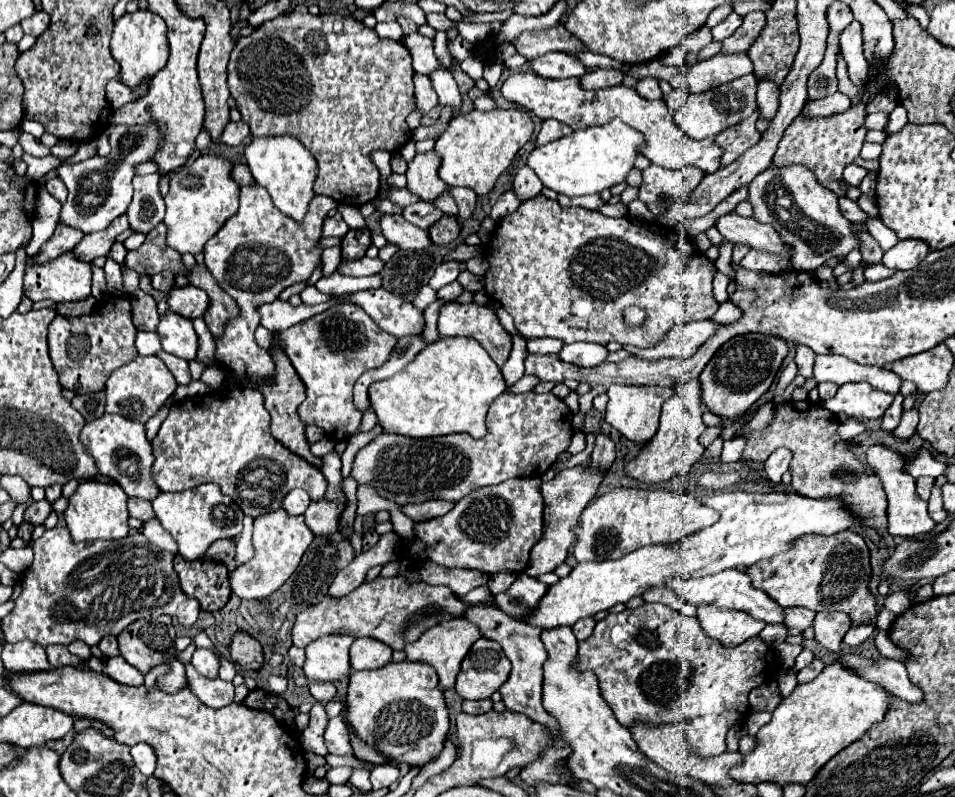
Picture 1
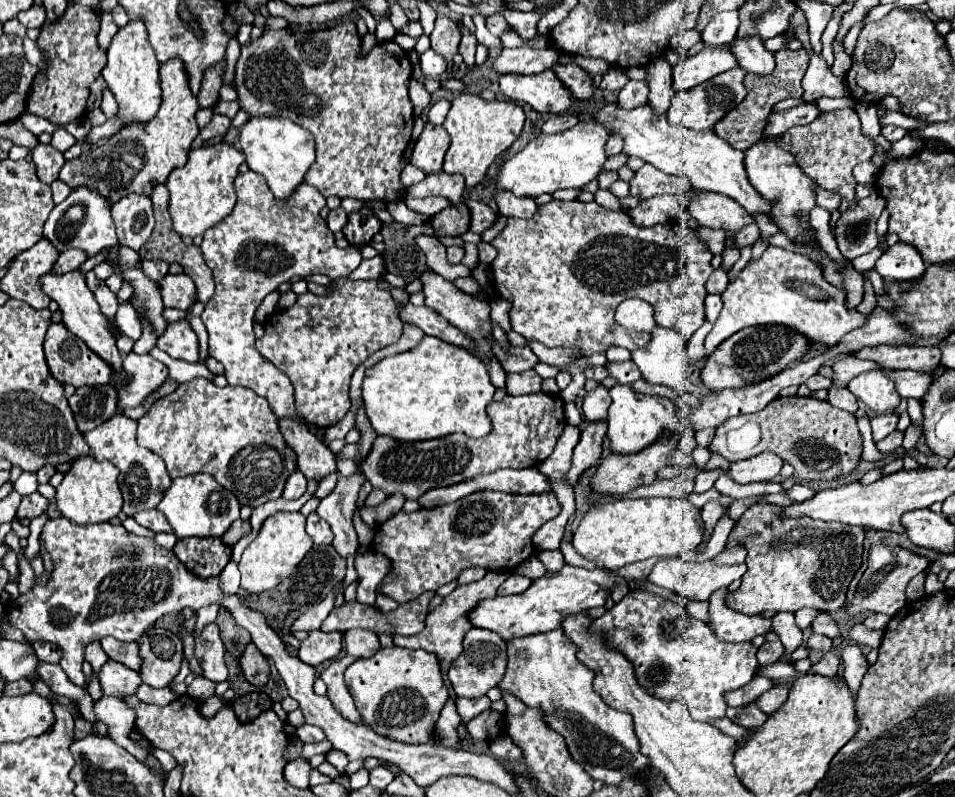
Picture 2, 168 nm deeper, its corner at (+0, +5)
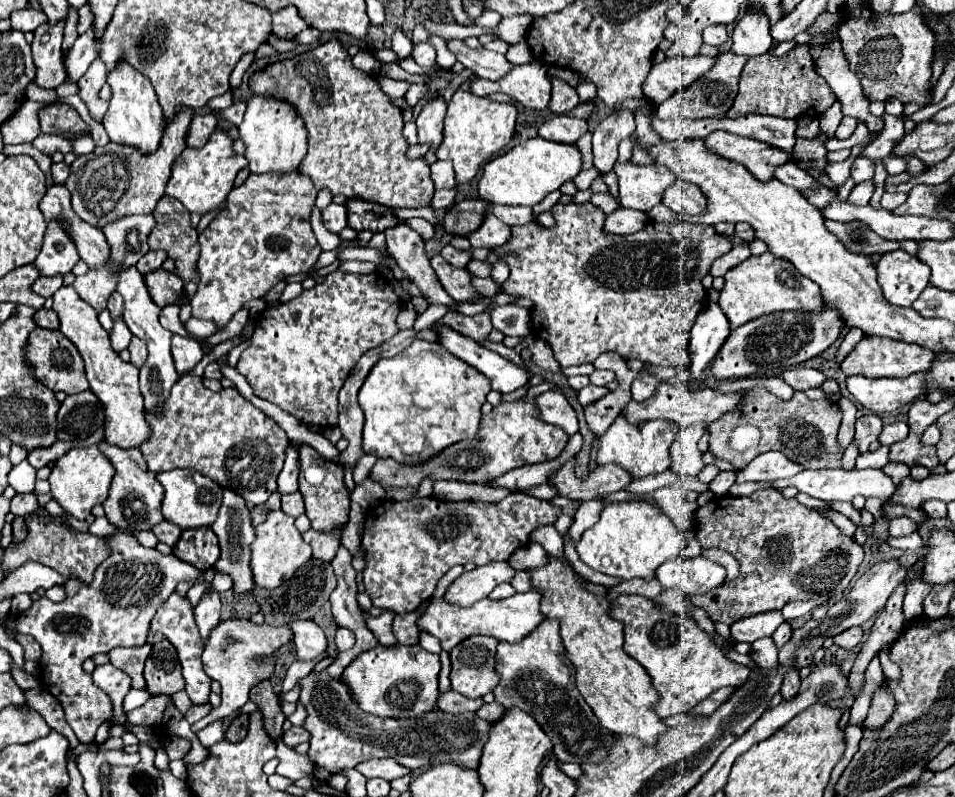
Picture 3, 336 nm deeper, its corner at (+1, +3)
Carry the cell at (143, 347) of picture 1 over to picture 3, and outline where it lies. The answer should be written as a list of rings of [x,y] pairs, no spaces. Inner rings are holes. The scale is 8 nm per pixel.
[[[119,317],[119,323],[113,323],[113,331],[109,333],[109,337],[111,337],[111,345],[113,345],[113,351],[123,351],[129,343],[131,343],[131,331],[127,329],[127,325],[125,325],[125,321]]]

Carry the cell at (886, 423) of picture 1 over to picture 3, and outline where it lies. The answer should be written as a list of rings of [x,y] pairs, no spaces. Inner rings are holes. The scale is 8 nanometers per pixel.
[[[863,415],[861,419],[857,419],[855,439],[857,439],[857,445],[859,445],[861,453],[865,453],[869,449],[869,445],[879,439],[881,431],[883,431],[881,417],[877,417],[877,415]]]

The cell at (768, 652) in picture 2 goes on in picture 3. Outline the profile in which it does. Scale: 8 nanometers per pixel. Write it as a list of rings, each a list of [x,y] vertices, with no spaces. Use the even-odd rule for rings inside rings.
[[[781,625],[775,633],[773,633],[773,641],[775,641],[775,647],[781,649],[787,641],[791,639],[791,629],[787,625]]]

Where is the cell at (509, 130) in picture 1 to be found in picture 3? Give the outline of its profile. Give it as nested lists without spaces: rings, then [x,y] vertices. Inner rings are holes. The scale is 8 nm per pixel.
[[[457,89],[447,109],[443,143],[437,149],[437,159],[449,159],[453,163],[457,183],[467,183],[475,179],[479,167],[511,141],[515,133],[515,119],[517,109],[513,103],[495,103],[469,91]]]

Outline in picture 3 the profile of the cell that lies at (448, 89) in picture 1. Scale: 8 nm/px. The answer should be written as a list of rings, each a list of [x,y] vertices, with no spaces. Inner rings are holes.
[[[427,41],[413,45],[413,57],[421,67],[433,67],[435,65],[435,49]]]

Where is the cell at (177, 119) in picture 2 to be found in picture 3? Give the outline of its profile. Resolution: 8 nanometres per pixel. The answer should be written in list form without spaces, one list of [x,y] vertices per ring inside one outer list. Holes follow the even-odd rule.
[[[179,107],[175,115],[167,119],[161,145],[153,153],[141,153],[131,145],[115,145],[109,141],[103,147],[95,147],[95,151],[87,155],[79,155],[71,163],[71,173],[65,181],[65,187],[71,191],[71,205],[75,213],[95,227],[103,227],[123,215],[151,213],[165,193],[173,161],[177,161],[179,153],[187,147],[185,139],[191,119],[193,109]]]

